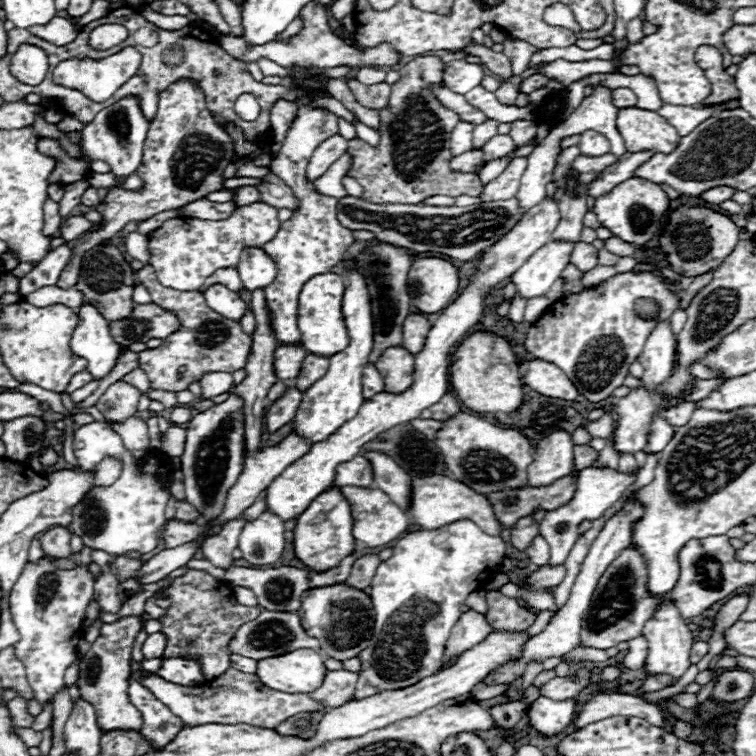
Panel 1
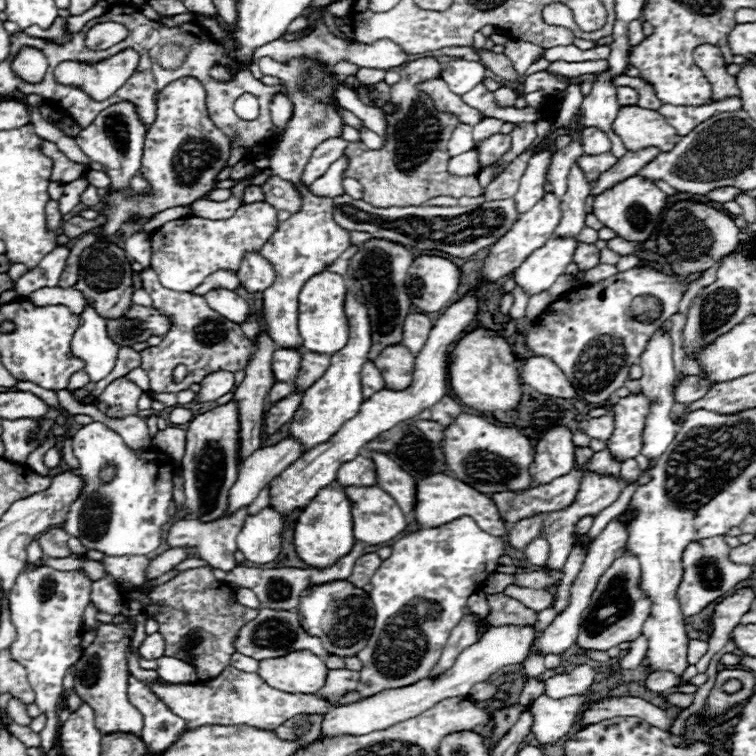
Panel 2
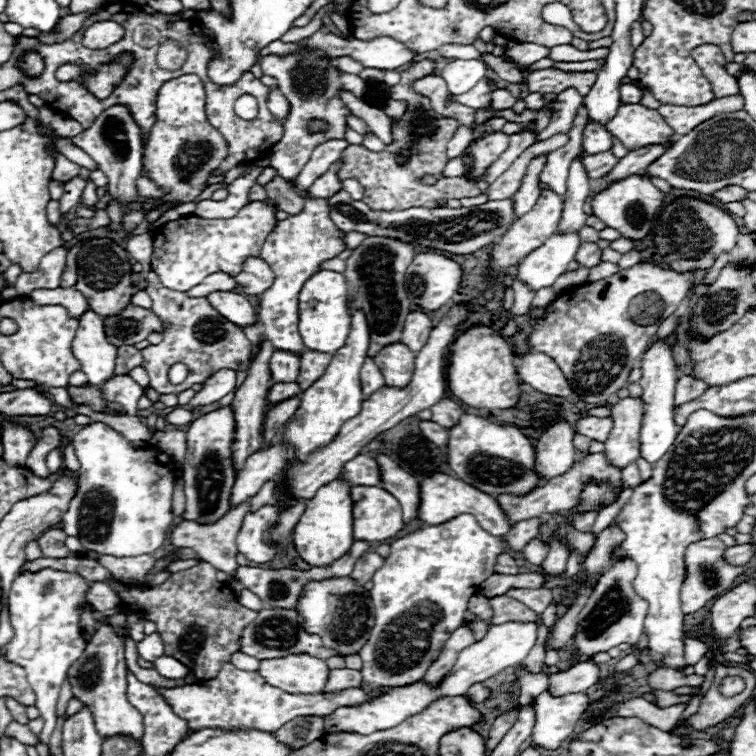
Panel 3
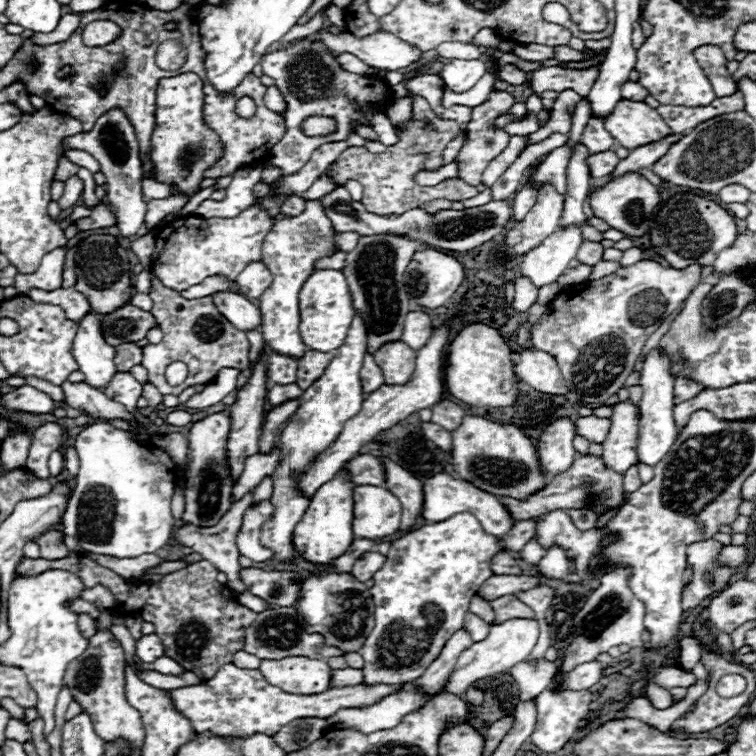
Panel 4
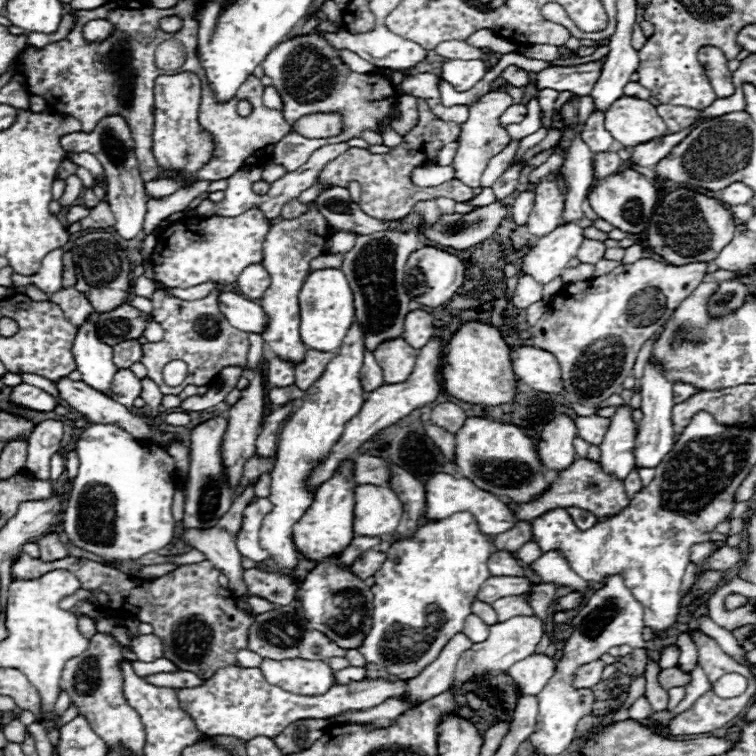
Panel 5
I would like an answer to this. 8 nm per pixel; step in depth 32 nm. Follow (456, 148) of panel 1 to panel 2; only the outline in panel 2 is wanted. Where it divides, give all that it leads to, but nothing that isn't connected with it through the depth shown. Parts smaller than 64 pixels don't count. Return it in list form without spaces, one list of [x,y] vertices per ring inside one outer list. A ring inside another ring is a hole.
[[[458,124],[456,132],[452,134],[452,140],[448,144],[450,156],[458,156],[462,152],[472,150],[472,126],[470,124]]]

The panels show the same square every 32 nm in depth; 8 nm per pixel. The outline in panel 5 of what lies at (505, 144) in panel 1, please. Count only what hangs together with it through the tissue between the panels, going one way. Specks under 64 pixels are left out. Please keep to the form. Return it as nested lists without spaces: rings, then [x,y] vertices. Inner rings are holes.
[[[492,90],[488,94],[488,104],[474,104],[470,106],[470,118],[468,122],[462,124],[462,132],[460,132],[460,148],[454,156],[454,168],[456,168],[456,178],[468,184],[469,187],[476,188],[480,185],[480,179],[490,158],[496,156],[498,152],[502,152],[508,142],[510,136],[508,132],[498,124],[498,118],[506,112],[506,108],[510,108],[514,104],[514,100],[500,90]]]

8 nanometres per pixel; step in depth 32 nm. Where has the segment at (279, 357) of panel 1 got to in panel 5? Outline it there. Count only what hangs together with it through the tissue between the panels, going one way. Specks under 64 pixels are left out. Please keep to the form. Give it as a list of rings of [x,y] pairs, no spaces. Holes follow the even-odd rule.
[[[278,356],[268,360],[266,366],[266,382],[268,386],[290,386],[294,384],[294,368],[290,360],[280,360]]]

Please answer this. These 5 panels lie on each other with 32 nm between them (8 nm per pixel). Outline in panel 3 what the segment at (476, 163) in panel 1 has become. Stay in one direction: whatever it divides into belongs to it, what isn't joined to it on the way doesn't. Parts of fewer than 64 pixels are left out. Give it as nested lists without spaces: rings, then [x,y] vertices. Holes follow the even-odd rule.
[[[456,156],[456,158],[452,158],[452,160],[448,162],[448,166],[446,166],[446,172],[444,172],[444,174],[448,174],[448,176],[462,176],[466,170],[468,170],[466,158]]]

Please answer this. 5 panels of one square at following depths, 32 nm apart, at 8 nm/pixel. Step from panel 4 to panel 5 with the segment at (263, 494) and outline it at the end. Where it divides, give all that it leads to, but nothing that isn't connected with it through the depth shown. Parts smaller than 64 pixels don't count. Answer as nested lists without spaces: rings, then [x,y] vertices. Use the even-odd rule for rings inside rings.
[[[264,473],[254,485],[254,494],[256,498],[267,498],[270,495],[271,476]]]

